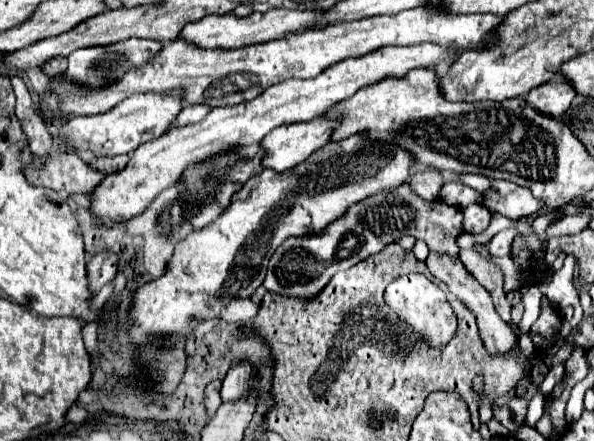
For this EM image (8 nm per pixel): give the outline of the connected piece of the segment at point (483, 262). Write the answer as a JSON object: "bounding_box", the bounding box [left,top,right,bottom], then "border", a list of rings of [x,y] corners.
{"bounding_box":[459,248,511,322],"border":[[[473,248],[469,250],[459,250],[459,260],[465,264],[465,268],[491,292],[493,302],[495,302],[495,310],[497,314],[509,322],[509,312],[511,312],[511,304],[507,302],[505,294],[503,294],[503,274],[497,266],[493,266],[493,262],[489,258],[479,256]]]}

